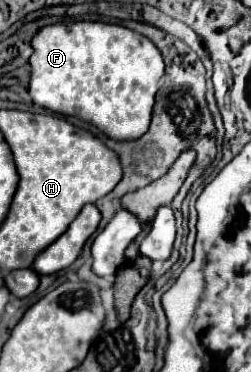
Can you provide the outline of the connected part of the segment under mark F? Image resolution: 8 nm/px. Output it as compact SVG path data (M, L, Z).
M76 21L76 23L56 23L40 29L32 39L34 55L30 57L32 77L30 77L30 97L38 107L44 107L66 117L76 117L98 127L104 135L114 141L136 141L148 131L152 121L152 109L156 103L158 83L164 75L164 61L158 47L144 35L98 21Z

